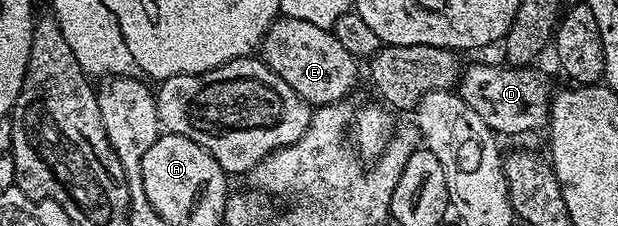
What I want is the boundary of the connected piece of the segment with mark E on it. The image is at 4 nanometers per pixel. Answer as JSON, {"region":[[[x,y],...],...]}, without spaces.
{"region":[[[277,17],[264,33],[263,50],[263,62],[313,108],[345,101],[360,74],[358,59],[338,44],[335,33],[318,28],[318,24],[306,24],[306,20]]]}

